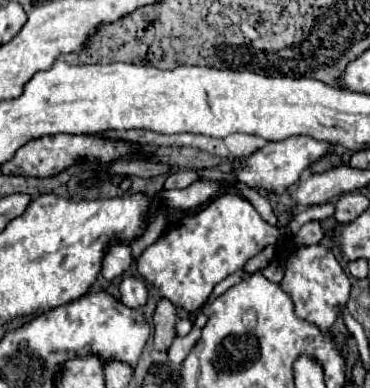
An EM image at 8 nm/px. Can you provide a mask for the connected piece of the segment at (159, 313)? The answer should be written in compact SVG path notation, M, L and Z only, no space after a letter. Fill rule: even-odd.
M162 298L156 306L154 312L154 348L156 350L168 350L174 336L176 336L176 308L172 302L168 302L166 298Z

